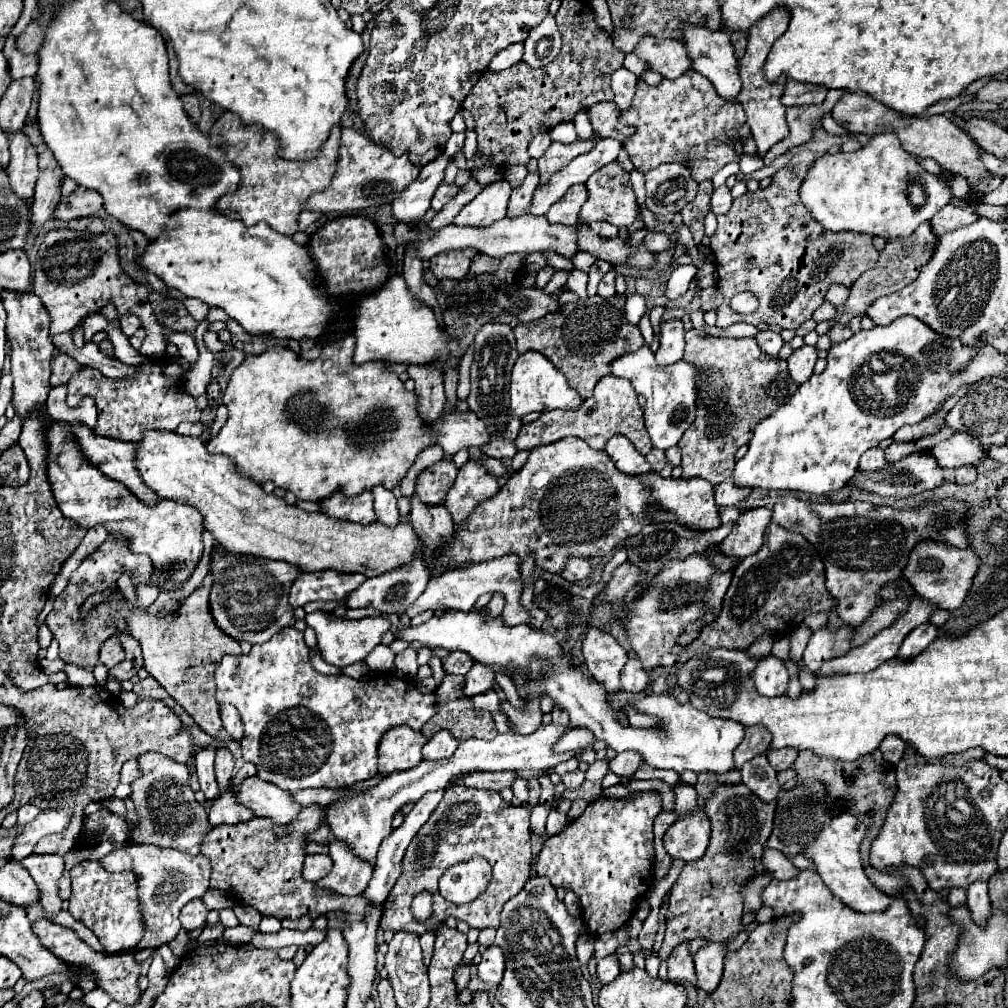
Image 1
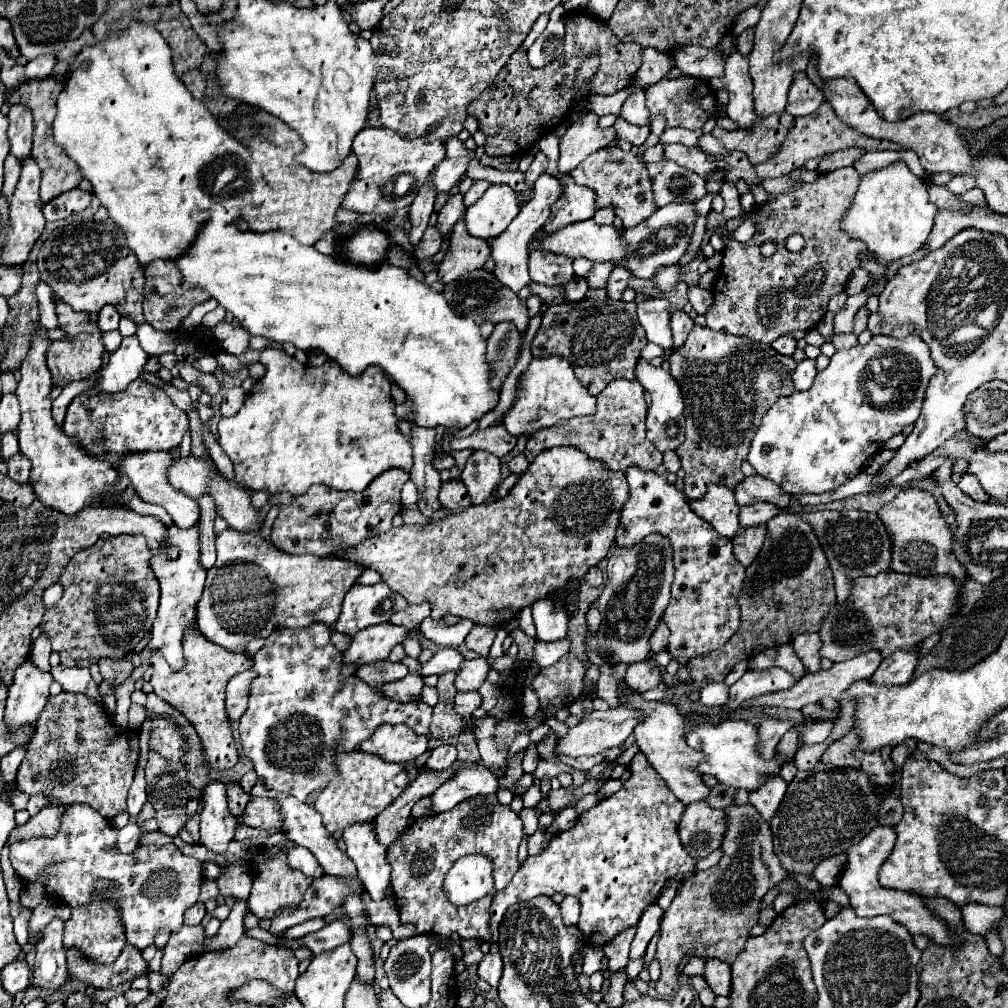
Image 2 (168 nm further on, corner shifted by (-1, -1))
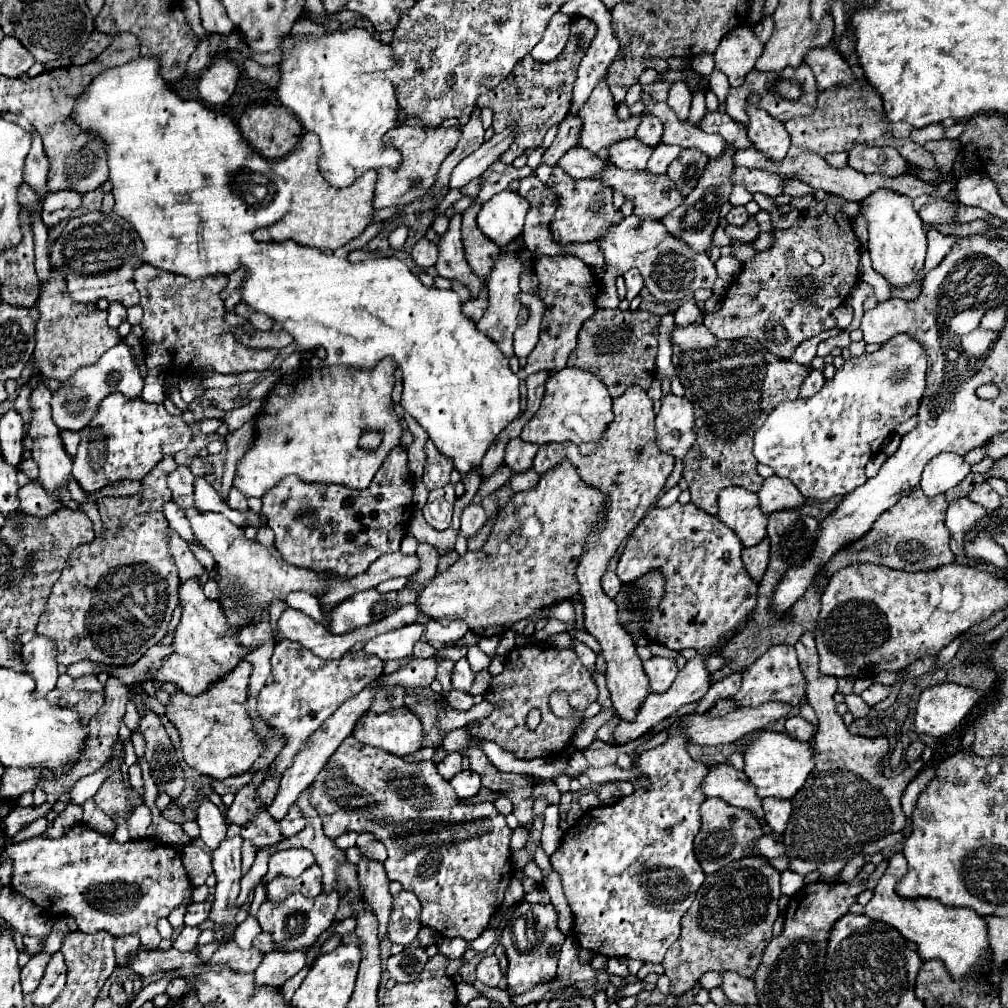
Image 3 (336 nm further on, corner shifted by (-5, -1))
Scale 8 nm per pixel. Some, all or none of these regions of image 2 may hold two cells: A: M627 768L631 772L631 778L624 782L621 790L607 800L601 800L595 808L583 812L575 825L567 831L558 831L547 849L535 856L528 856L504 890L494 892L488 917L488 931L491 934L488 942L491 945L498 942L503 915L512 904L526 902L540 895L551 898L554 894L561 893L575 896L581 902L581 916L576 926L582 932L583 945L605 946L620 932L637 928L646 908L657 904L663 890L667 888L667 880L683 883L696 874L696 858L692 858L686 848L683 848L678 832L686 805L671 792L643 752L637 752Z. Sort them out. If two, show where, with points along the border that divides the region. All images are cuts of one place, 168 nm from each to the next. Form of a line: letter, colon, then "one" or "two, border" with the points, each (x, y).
A: one

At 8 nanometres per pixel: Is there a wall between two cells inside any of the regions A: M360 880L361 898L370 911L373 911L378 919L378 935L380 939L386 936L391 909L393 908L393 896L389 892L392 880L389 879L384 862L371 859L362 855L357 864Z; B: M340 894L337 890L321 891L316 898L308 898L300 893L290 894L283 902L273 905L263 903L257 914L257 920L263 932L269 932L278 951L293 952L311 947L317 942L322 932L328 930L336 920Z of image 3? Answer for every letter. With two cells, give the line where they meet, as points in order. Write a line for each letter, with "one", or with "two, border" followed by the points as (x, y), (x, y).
A: one
B: one

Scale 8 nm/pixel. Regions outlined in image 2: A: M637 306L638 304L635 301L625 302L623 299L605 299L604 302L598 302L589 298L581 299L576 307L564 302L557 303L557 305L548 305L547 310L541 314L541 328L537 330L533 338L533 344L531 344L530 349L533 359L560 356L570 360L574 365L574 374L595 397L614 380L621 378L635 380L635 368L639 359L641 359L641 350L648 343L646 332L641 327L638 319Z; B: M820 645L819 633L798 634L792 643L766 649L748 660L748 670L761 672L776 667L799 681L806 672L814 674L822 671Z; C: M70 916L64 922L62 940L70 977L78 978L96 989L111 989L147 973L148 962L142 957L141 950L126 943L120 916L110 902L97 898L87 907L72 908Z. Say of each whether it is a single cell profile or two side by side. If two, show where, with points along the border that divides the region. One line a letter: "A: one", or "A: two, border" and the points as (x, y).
A: one
B: two, border (792, 643), (791, 647), (806, 671)
C: two, border (126, 943), (120, 949), (116, 958), (108, 965), (93, 962), (74, 947), (66, 950)

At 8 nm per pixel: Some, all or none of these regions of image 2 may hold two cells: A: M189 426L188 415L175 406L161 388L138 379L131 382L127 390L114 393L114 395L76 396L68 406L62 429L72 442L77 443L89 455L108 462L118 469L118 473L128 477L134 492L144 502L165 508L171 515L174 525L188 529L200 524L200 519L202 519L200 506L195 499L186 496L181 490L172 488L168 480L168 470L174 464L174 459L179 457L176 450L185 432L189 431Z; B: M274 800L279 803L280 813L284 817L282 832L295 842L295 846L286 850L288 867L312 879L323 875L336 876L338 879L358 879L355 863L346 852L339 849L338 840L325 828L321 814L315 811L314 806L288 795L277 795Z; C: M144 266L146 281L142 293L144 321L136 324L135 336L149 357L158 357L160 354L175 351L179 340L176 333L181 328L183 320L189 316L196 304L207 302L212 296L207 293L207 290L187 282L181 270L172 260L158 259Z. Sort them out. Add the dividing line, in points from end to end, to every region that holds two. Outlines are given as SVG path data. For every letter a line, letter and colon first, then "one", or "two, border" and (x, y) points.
A: two, border (175, 451), (152, 450), (127, 454), (120, 461), (117, 466), (118, 468)
B: two, border (295, 845), (303, 845), (314, 856), (324, 874)
C: two, border (144, 321), (146, 320), (156, 329), (171, 331), (175, 334)

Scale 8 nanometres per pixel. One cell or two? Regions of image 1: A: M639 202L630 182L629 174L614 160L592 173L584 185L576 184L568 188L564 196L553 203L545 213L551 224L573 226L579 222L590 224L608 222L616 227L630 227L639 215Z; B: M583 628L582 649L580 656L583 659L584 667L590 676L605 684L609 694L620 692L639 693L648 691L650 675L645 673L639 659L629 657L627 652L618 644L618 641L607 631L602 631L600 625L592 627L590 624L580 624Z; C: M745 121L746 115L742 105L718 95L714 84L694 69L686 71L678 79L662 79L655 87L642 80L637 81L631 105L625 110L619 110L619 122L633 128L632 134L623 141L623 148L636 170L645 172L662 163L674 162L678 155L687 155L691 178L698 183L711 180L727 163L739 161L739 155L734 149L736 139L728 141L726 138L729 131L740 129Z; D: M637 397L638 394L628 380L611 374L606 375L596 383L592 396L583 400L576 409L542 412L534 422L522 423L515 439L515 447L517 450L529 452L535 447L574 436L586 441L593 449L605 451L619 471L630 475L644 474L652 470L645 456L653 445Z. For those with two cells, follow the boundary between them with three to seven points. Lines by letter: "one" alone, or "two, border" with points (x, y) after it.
A: two, border (584, 185), (586, 197), (579, 208), (579, 221)
B: two, border (629, 657), (619, 670), (618, 678), (621, 689)
C: one
D: two, border (603, 450), (606, 441), (614, 433), (620, 433), (644, 456)

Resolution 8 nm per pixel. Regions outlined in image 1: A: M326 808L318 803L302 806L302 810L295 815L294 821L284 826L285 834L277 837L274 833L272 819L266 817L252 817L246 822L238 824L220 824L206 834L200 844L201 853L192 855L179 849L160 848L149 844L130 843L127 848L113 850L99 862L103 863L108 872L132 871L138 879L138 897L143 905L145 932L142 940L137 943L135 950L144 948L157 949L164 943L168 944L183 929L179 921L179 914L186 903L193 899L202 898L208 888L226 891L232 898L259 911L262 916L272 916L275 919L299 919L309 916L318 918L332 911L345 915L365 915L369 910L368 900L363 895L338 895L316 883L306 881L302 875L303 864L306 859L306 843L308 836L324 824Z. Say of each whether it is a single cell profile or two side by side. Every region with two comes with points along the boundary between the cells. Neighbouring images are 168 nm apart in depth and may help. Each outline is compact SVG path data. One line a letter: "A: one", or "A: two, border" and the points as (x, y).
A: two, border (201, 853), (210, 864), (209, 887)

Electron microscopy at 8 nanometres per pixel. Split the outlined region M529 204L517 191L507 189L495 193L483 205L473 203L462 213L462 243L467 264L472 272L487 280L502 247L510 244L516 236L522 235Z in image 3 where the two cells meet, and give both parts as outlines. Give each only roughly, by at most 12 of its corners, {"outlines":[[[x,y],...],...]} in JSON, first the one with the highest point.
{"outlines":[[[517,191],[495,193],[476,222],[503,247],[522,235],[529,204]],[[479,203],[462,213],[462,243],[472,272],[487,280],[502,247],[479,230]]]}

